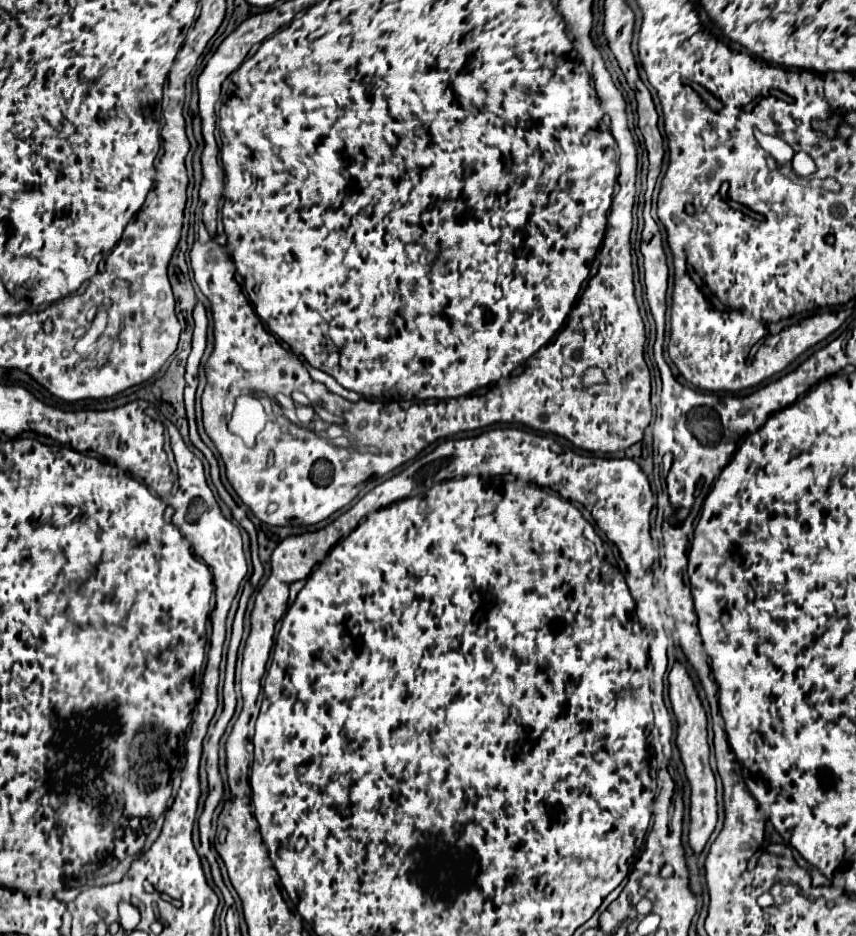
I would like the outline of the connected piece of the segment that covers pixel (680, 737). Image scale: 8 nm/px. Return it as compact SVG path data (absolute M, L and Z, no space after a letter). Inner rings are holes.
M675 664L669 672L669 696L673 704L673 712L677 716L677 748L681 752L681 760L685 764L685 774L691 784L691 830L689 830L689 846L693 852L701 852L715 830L717 824L717 800L715 800L715 776L709 766L709 744L707 744L707 716L705 708L699 700L695 684L683 664Z

